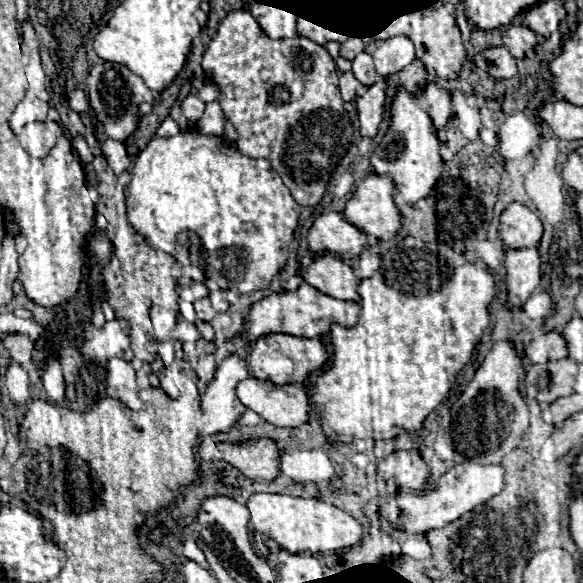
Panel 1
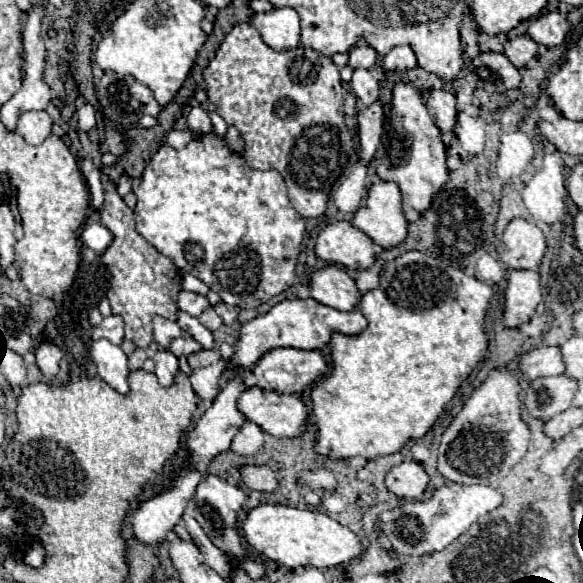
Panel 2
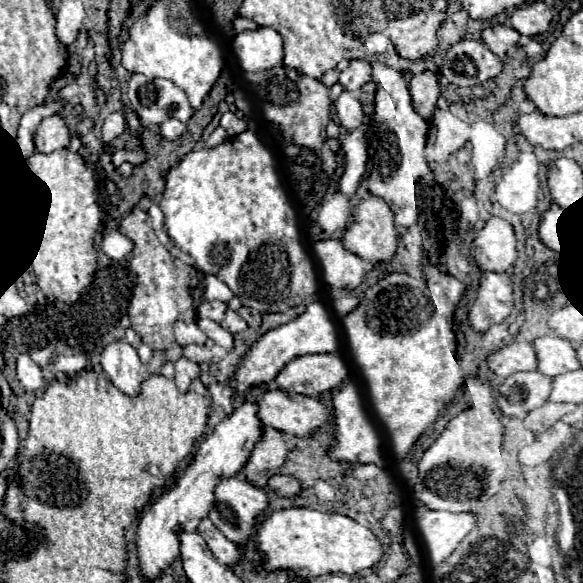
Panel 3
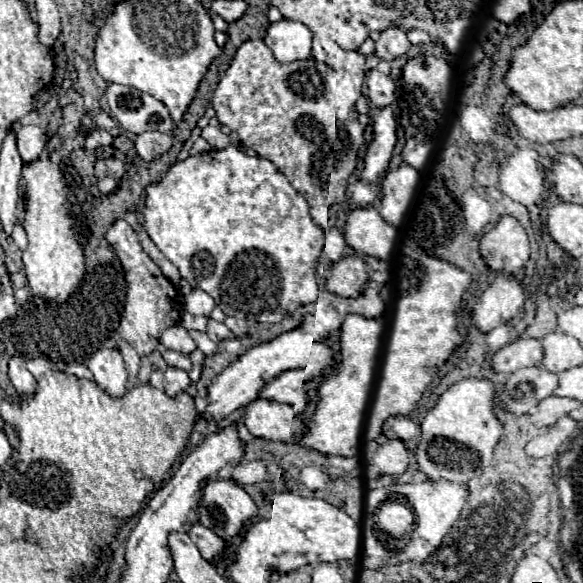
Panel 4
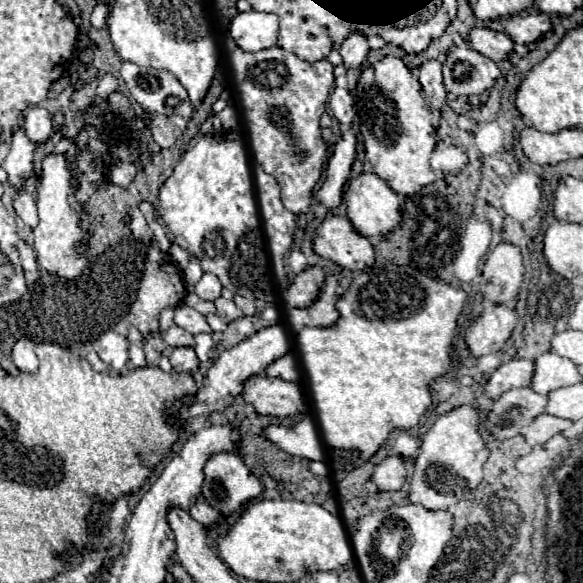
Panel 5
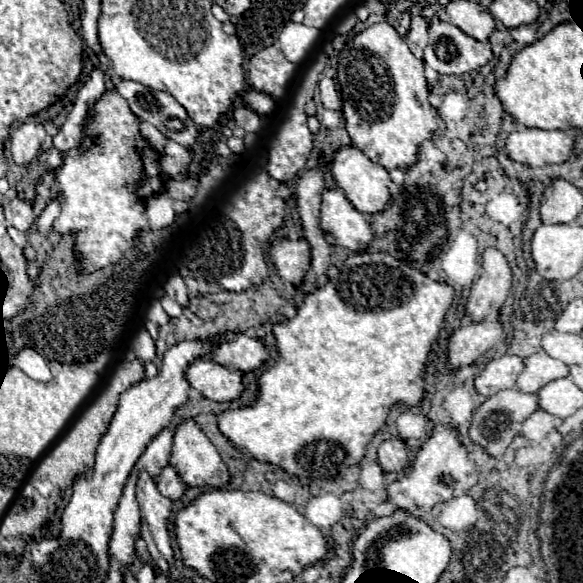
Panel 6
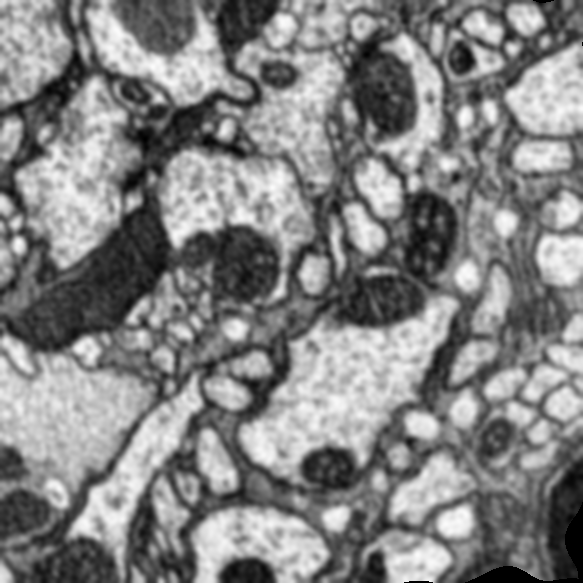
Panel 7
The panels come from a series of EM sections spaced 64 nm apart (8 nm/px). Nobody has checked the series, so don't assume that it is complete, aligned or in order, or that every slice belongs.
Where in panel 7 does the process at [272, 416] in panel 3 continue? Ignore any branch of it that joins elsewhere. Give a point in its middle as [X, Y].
[228, 393]

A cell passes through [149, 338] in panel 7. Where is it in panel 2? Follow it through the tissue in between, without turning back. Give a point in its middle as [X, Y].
[184, 346]

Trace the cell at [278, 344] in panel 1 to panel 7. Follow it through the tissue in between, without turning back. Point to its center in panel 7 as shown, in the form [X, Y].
[254, 364]

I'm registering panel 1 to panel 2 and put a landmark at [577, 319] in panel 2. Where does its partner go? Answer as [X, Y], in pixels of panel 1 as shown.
[572, 307]

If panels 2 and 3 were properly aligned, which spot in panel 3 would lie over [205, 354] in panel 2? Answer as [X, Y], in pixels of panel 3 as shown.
[227, 360]

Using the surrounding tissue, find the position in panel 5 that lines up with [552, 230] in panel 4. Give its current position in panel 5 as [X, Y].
[553, 245]

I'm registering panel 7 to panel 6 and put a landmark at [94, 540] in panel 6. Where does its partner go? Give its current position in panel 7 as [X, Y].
[106, 548]

